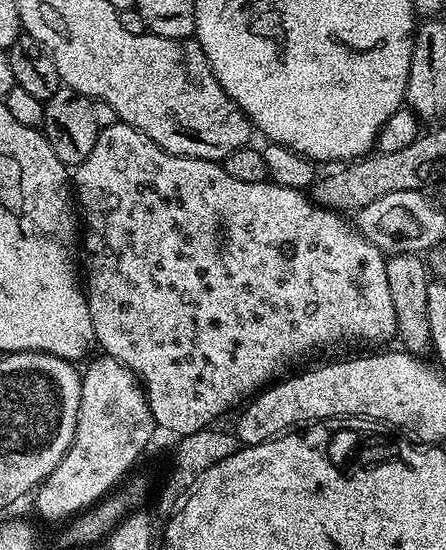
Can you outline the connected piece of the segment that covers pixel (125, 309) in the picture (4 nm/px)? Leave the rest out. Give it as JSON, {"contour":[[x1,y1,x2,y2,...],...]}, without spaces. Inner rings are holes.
{"contour":[[126,119,117,120,99,128,94,146,83,161,77,162,75,169,78,170,72,173,80,225,84,230,84,292,88,311,92,315,95,342,99,346,102,344,109,356,122,361,138,374,146,390,146,402,154,416,155,425,180,431,182,437,192,435,192,431,213,426,217,422,214,420,229,405,234,404,238,396,265,386,279,376,278,369,304,356,309,349,318,349,321,345,330,345,345,337,374,341,395,334,398,324,392,311,392,295,388,291,388,271,383,250,351,222,350,226,337,208,319,203,309,192,293,185,282,185,273,179,250,181,254,179,239,175,229,168,226,170,218,161,193,157,190,153,173,153,160,142,153,141,150,138,153,136,145,128]]}

